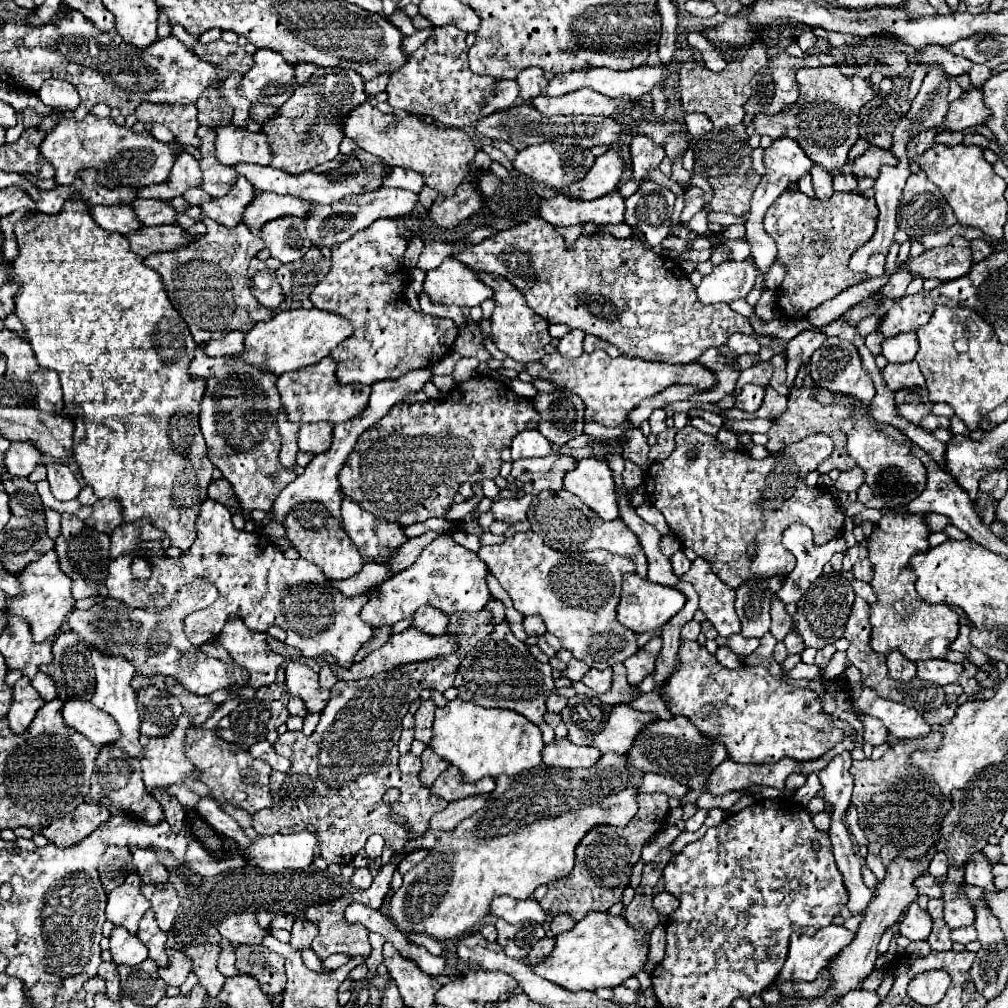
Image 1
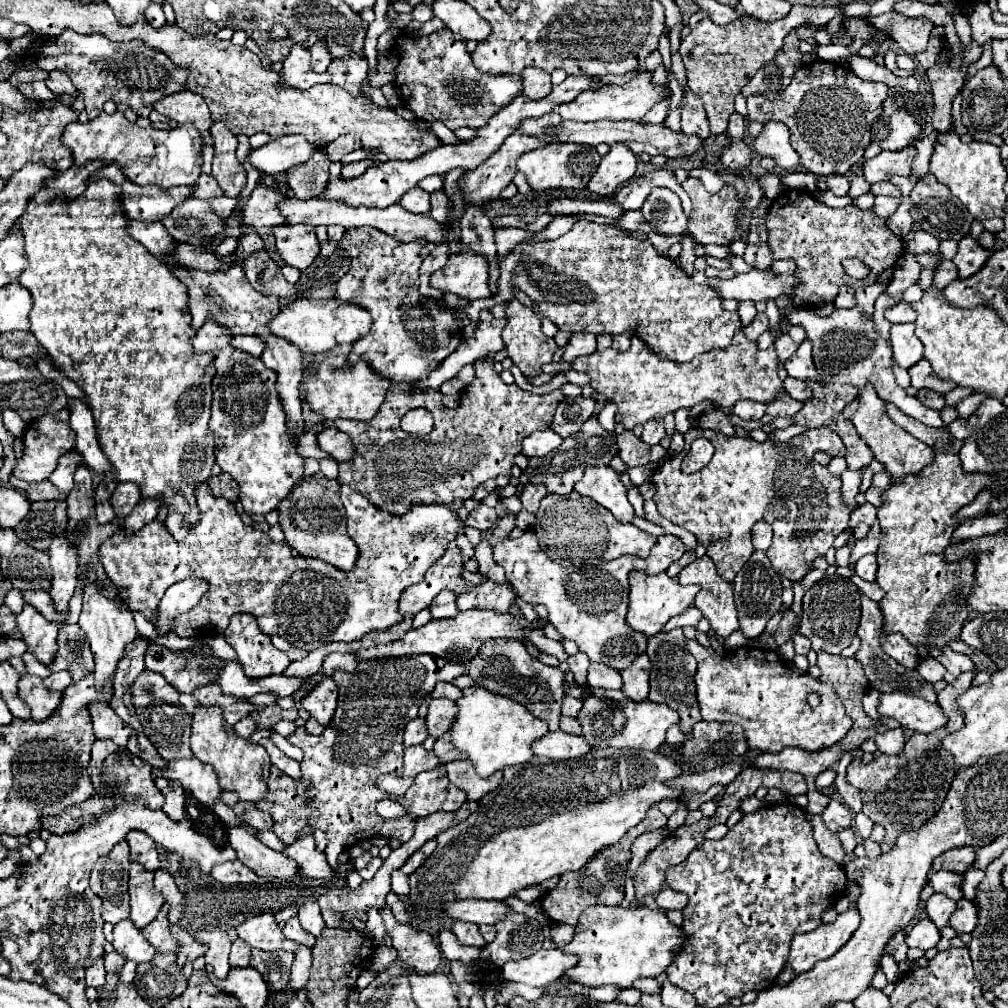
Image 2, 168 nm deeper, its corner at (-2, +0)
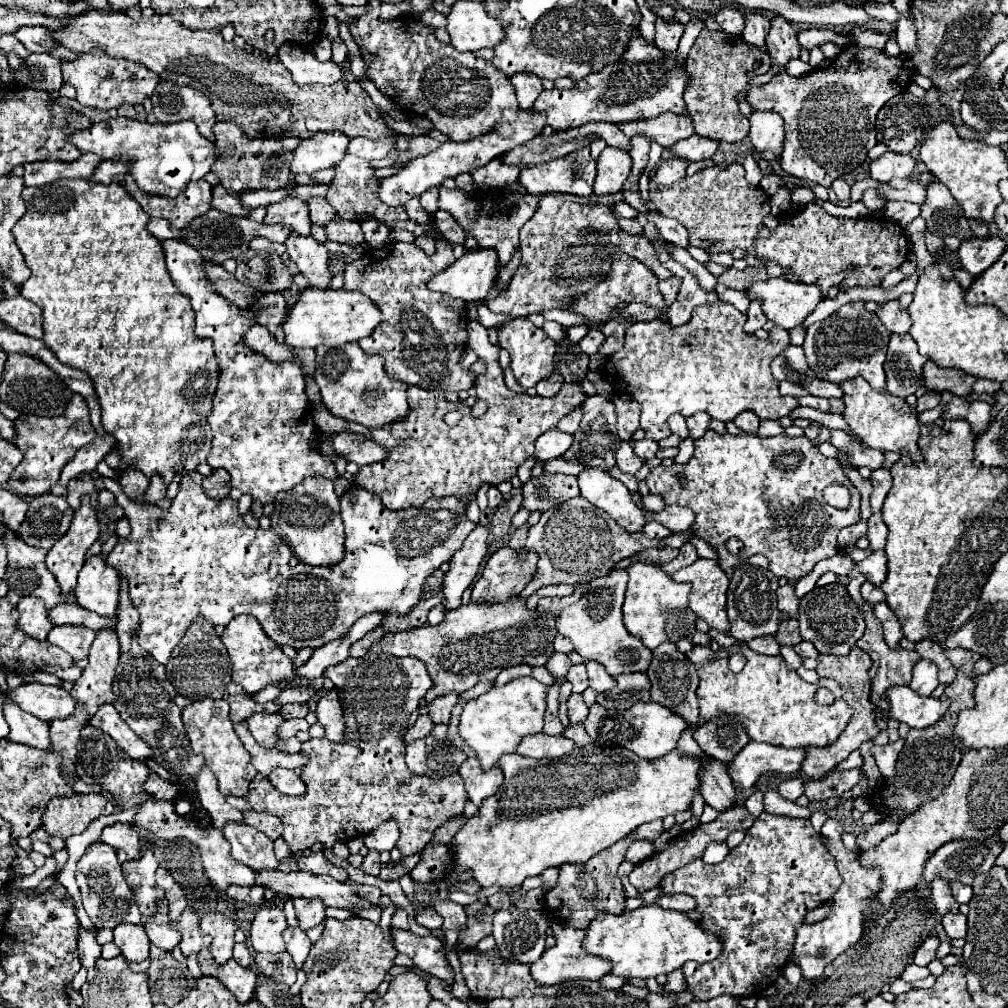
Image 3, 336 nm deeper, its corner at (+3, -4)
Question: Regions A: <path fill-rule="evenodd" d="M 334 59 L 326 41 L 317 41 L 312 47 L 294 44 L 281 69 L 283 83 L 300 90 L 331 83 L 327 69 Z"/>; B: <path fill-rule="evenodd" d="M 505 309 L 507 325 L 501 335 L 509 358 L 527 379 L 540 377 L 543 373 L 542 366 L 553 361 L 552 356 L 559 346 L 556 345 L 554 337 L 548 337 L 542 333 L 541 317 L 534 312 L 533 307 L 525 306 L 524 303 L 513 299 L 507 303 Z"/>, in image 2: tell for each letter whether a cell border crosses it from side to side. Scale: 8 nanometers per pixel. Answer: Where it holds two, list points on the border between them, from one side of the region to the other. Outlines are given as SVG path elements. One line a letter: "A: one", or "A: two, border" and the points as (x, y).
A: two, border (309, 47), (311, 66), (318, 72), (326, 71)
B: one

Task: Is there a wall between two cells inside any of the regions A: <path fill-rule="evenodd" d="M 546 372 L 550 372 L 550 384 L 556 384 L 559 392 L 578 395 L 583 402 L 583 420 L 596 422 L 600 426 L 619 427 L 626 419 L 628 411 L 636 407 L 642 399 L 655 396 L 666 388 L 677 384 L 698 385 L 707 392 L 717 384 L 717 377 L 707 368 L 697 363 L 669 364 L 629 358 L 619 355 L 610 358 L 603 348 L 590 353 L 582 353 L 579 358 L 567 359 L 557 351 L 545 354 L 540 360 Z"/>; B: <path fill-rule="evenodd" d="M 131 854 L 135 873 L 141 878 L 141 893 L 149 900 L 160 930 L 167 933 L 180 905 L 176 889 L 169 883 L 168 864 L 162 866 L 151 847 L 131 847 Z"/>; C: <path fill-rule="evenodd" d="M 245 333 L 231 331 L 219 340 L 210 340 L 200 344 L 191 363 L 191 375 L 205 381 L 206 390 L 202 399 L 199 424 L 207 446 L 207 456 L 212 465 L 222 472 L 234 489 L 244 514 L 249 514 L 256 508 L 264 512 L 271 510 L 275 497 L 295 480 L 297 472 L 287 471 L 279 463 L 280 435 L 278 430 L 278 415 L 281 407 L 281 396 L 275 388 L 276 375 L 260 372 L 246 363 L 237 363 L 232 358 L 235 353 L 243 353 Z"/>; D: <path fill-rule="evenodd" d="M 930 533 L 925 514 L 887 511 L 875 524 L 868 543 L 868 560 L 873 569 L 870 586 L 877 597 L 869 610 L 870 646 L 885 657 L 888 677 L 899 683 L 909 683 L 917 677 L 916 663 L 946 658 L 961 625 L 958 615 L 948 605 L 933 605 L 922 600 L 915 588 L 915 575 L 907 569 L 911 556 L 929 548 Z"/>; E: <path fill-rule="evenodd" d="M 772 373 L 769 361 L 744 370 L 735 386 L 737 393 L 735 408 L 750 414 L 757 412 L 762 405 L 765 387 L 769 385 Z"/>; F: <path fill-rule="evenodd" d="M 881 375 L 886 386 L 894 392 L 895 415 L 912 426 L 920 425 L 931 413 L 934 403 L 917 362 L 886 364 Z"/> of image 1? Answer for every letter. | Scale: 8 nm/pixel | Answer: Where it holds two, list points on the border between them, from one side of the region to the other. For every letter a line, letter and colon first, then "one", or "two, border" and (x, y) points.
A: one
B: two, border (169, 883), (164, 886), (141, 885)
C: two, border (203, 344), (202, 351), (207, 356), (228, 354), (231, 356)
D: two, border (885, 657), (892, 650), (897, 650), (915, 663)
E: two, border (764, 387), (748, 382), (737, 393)
F: two, border (924, 386), (903, 387), (894, 392)

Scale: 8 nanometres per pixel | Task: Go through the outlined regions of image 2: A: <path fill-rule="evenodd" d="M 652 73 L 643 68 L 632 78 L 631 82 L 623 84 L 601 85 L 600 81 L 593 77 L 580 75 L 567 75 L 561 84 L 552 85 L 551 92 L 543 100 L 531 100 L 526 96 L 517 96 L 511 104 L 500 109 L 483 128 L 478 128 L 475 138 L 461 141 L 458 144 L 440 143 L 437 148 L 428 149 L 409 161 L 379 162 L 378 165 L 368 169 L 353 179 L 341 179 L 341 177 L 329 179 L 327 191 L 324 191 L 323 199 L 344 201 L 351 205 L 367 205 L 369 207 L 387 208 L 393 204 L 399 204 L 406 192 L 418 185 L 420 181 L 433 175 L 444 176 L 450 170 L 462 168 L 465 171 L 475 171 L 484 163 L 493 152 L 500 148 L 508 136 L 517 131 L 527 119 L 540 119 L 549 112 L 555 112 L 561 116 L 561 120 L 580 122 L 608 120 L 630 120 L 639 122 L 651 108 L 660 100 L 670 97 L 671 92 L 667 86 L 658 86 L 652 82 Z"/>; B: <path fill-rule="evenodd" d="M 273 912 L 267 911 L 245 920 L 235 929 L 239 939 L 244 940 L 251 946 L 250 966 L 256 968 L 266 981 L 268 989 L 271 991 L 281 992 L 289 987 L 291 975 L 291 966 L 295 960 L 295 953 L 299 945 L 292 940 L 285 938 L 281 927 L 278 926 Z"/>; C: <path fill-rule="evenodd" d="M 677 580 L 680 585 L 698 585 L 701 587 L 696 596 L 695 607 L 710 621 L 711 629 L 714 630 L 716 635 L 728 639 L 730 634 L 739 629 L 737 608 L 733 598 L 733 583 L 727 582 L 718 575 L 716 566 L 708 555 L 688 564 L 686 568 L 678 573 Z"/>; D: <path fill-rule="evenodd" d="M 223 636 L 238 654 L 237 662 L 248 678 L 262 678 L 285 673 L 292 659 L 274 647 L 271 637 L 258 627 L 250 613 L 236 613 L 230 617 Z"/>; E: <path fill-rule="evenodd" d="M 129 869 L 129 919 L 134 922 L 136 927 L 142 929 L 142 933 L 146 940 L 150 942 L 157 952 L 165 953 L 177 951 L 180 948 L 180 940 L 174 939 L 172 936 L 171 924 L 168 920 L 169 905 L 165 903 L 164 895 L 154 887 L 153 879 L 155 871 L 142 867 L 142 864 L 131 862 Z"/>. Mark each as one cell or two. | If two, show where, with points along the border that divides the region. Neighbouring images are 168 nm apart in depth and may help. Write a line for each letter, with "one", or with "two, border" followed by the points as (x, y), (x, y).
A: two, border (601, 85), (599, 88), (584, 89), (571, 101), (559, 103), (553, 110)
B: two, border (251, 949), (283, 949), (291, 950), (294, 953)
C: one
D: one
E: two, border (165, 903), (159, 909), (157, 916), (142, 929)

